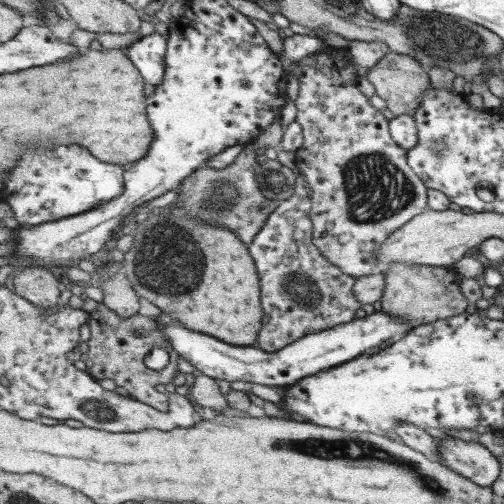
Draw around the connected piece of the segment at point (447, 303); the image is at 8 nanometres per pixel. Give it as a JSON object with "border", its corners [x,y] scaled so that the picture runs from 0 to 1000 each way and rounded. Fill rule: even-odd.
{"border":[[[776,520],[776,530],[762,542],[766,567],[762,571],[754,611],[758,619],[770,619],[774,627],[804,631],[815,647],[833,647],[867,635],[887,633],[923,619],[931,609],[931,597],[913,579],[909,562],[913,554],[903,530],[885,528],[833,528],[831,524],[806,524],[804,520]]]}

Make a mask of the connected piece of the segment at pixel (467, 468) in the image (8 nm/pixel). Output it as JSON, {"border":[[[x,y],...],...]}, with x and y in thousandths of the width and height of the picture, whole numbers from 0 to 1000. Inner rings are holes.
{"border":[[[895,869],[871,877],[871,899],[885,925],[954,964],[976,964],[992,944],[988,911],[952,879]]]}

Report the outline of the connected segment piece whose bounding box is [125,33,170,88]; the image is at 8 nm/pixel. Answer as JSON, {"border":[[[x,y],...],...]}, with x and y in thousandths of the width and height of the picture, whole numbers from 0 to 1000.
{"border":[[[308,65],[258,89],[248,99],[290,151],[294,165],[312,175],[317,167],[325,167],[325,155],[329,155],[335,91],[335,75]]]}

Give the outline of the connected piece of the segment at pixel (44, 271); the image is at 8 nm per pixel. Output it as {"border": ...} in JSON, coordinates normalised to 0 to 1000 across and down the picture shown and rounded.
{"border":[[[103,530],[50,532],[26,556],[30,579],[79,605],[81,611],[111,611],[119,603],[125,563],[107,544]]]}

